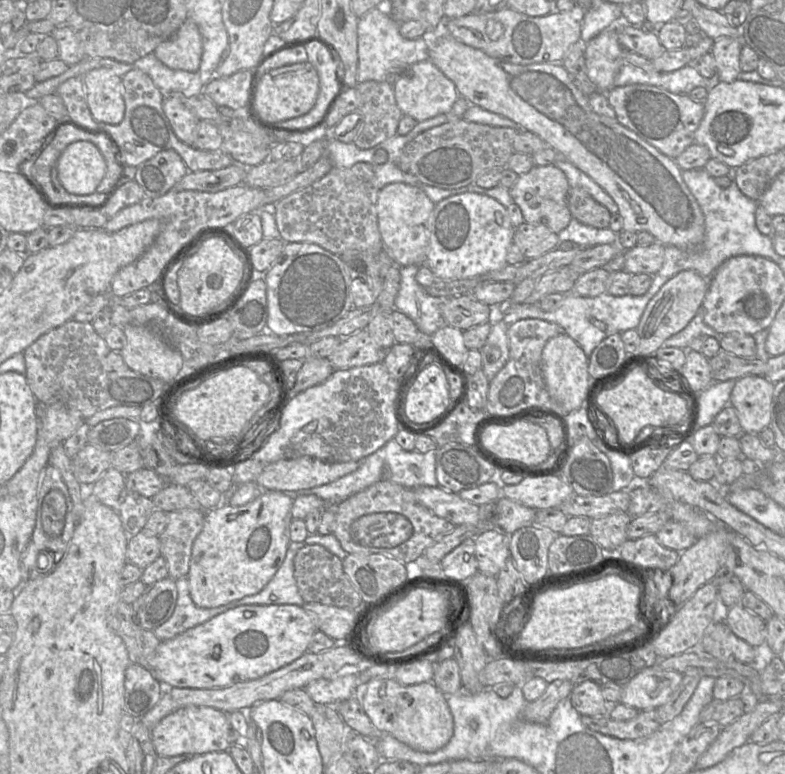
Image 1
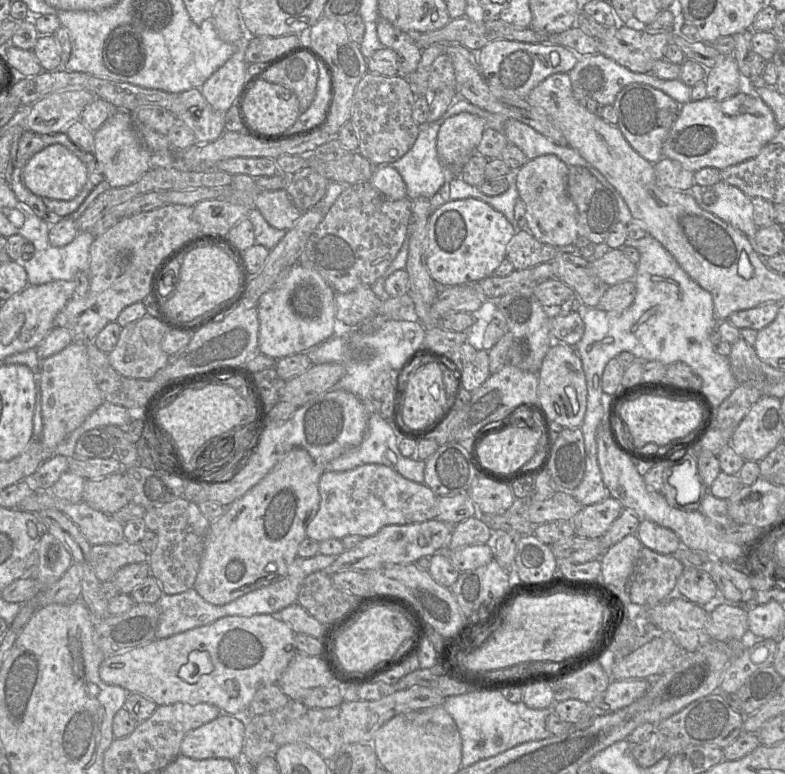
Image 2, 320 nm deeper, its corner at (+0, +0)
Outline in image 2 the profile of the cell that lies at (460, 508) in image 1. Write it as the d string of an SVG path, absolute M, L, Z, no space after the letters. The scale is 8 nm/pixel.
M364 464L345 472L326 469L318 488L319 509L306 528L306 536L319 543L348 535L364 538L387 525L424 522L438 514L438 496L426 484L408 480L383 464Z

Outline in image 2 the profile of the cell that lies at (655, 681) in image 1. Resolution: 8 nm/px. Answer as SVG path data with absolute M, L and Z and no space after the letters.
M647 679L611 680L607 689L588 704L595 716L607 715L629 706L642 697L649 687Z

